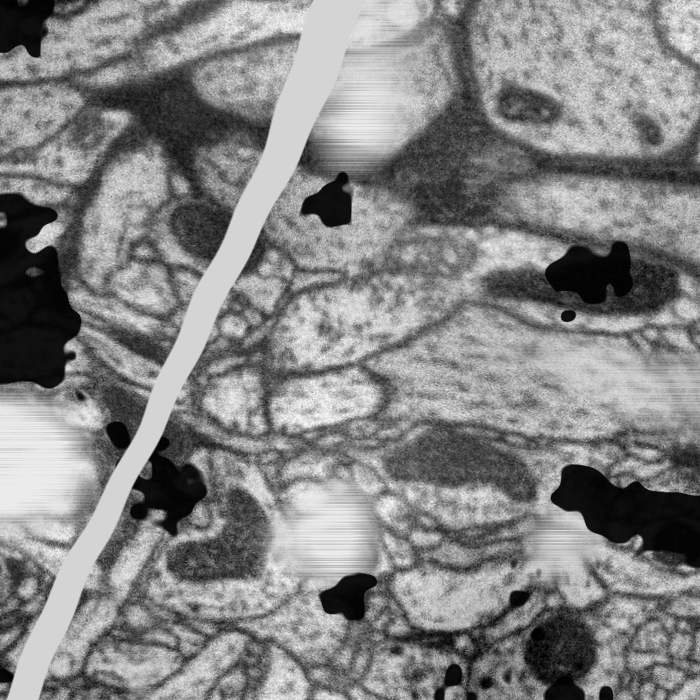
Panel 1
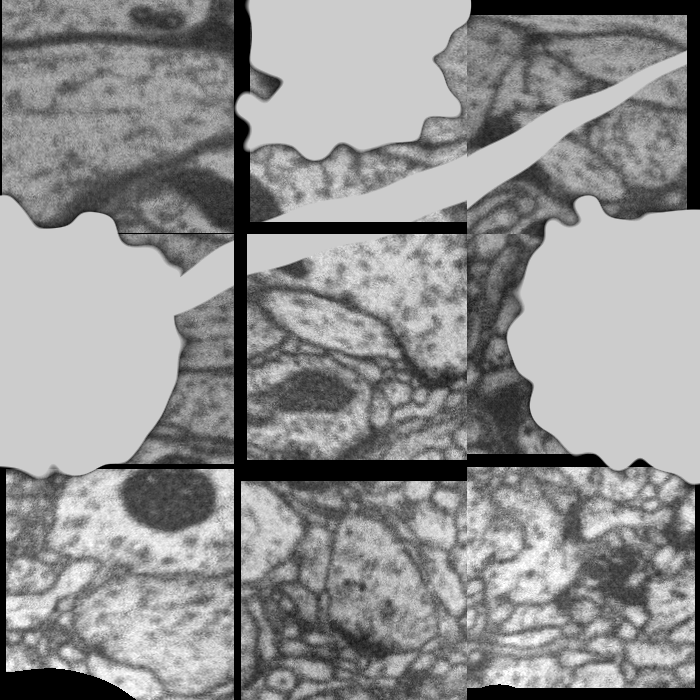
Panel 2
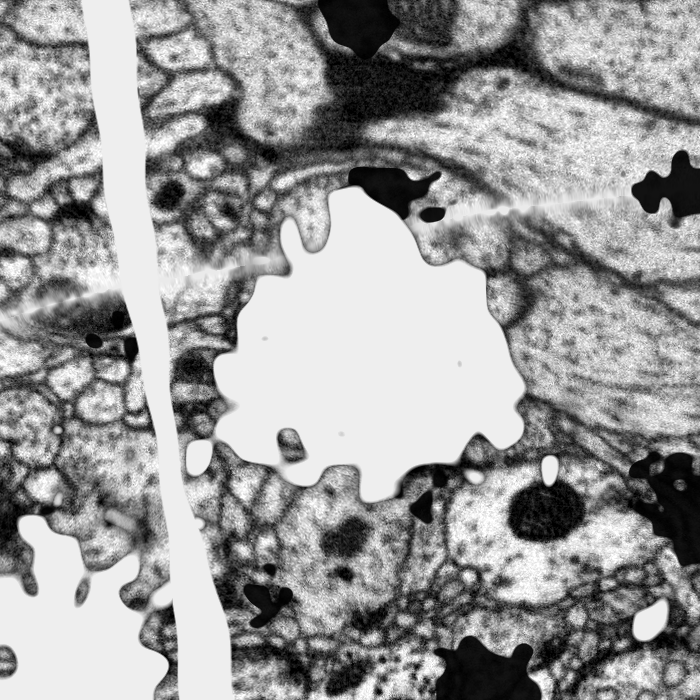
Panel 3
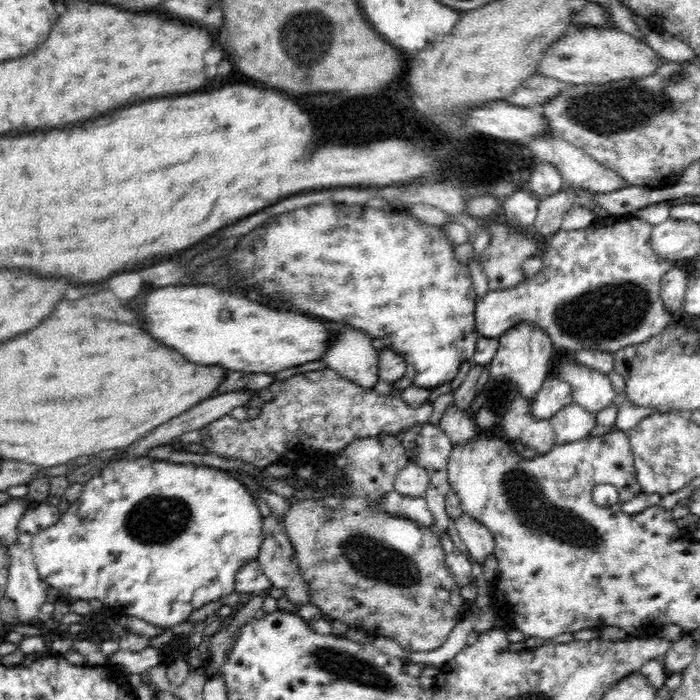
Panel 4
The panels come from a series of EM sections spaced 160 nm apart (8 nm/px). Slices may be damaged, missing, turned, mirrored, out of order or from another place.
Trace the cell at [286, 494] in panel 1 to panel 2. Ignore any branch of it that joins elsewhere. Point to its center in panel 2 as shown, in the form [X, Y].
[420, 487]

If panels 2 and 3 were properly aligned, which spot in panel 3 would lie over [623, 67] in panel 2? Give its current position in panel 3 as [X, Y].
[60, 29]

